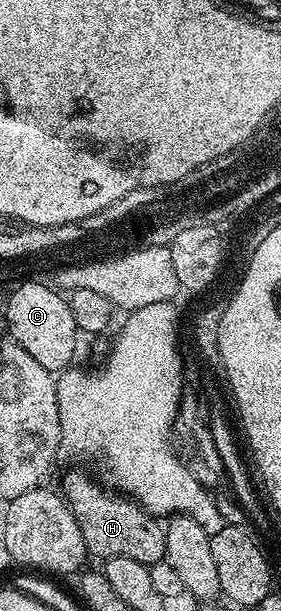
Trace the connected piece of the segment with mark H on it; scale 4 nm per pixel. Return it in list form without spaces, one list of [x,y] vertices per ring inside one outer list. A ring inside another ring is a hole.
[[[73,467],[77,469],[73,469],[69,474],[66,475],[65,478],[62,479],[61,485],[59,484],[60,492],[63,494],[66,501],[69,503],[69,510],[73,512],[75,515],[75,523],[79,523],[79,531],[83,531],[83,543],[85,544],[85,552],[88,554],[90,558],[93,557],[101,557],[100,560],[102,562],[110,561],[111,559],[115,559],[116,557],[122,557],[123,559],[135,559],[135,563],[143,563],[144,565],[154,565],[155,563],[159,563],[160,561],[165,560],[165,525],[162,524],[160,520],[154,514],[147,512],[147,510],[141,508],[140,505],[137,504],[136,501],[133,500],[132,497],[128,495],[122,495],[120,492],[114,491],[112,488],[106,487],[104,484],[92,481],[91,478],[88,477],[87,474],[84,473],[84,468],[81,467]]]

